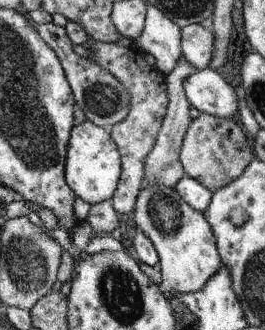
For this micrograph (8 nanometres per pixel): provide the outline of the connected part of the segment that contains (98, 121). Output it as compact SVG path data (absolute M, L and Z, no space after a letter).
M51 22L34 26L36 33L55 53L69 85L71 97L77 107L81 108L85 119L110 134L111 127L122 121L129 113L131 97L128 89L123 87L109 71L99 67L97 63L76 55L72 49L73 43L67 38L64 27L58 27Z

